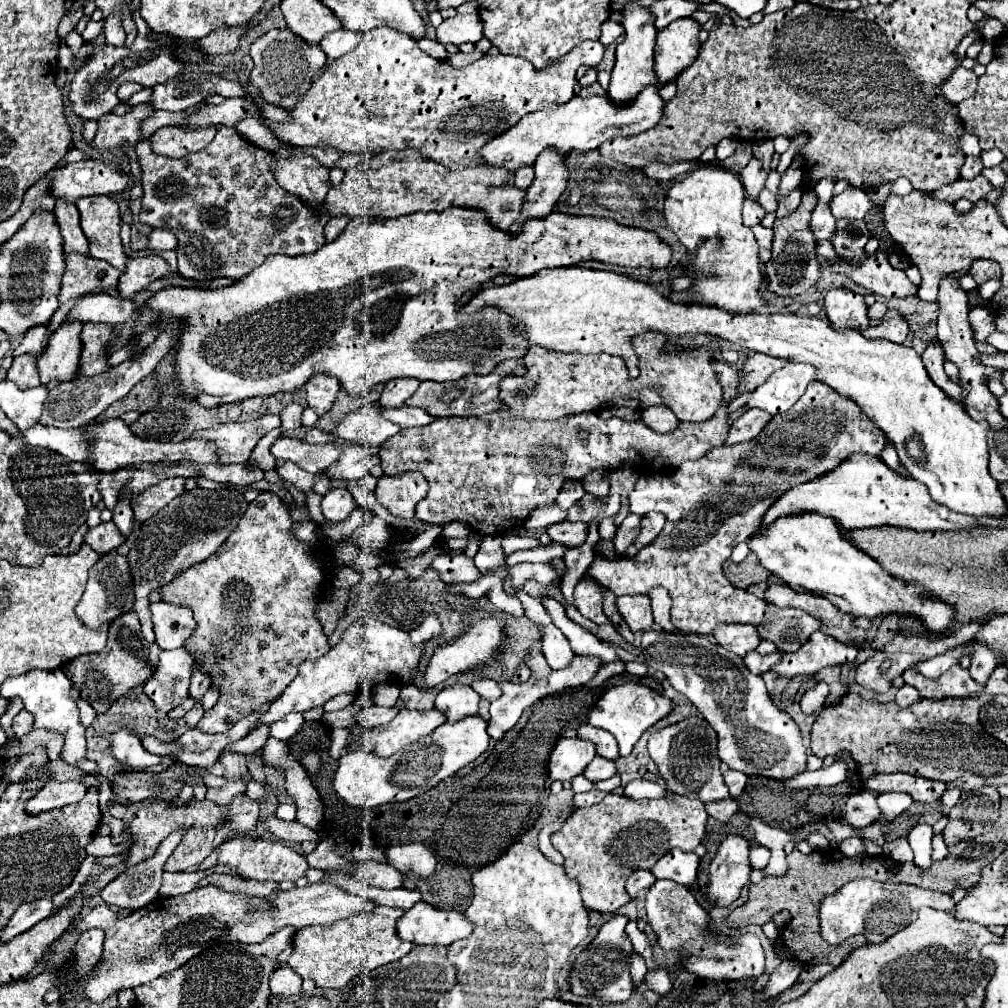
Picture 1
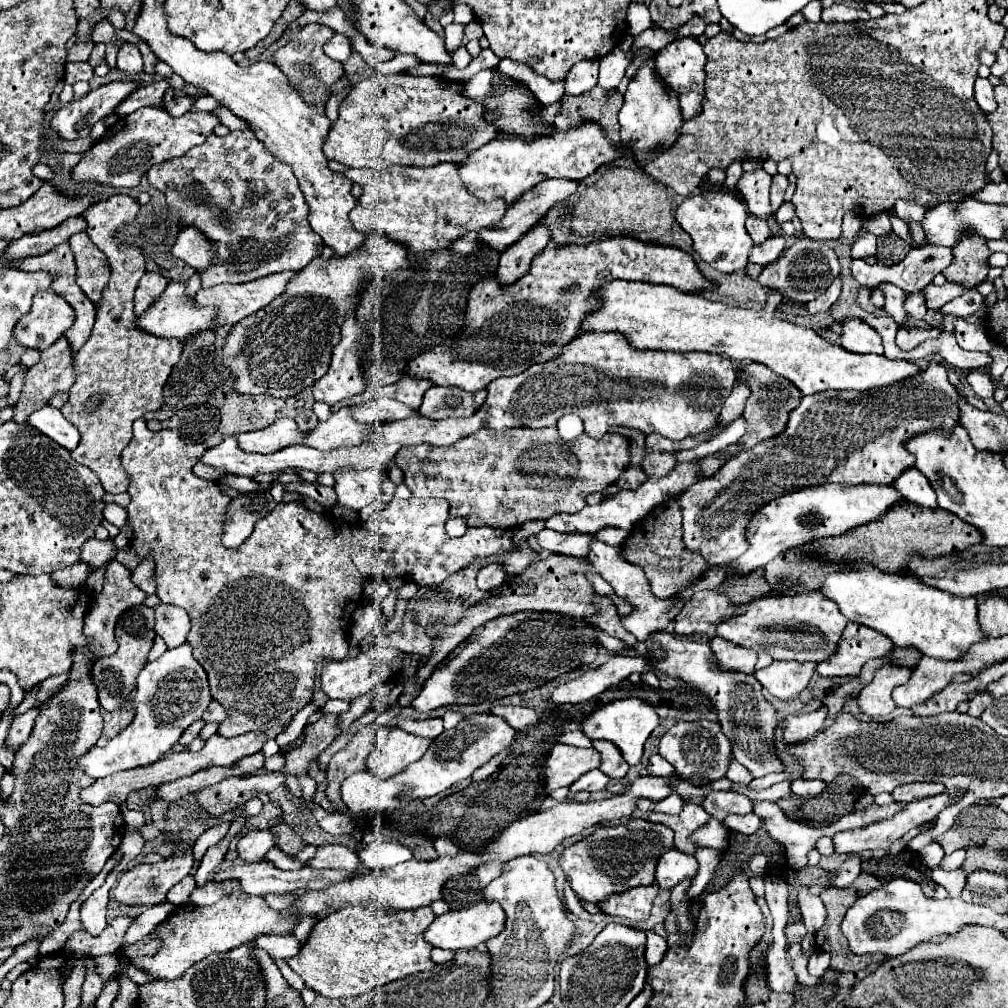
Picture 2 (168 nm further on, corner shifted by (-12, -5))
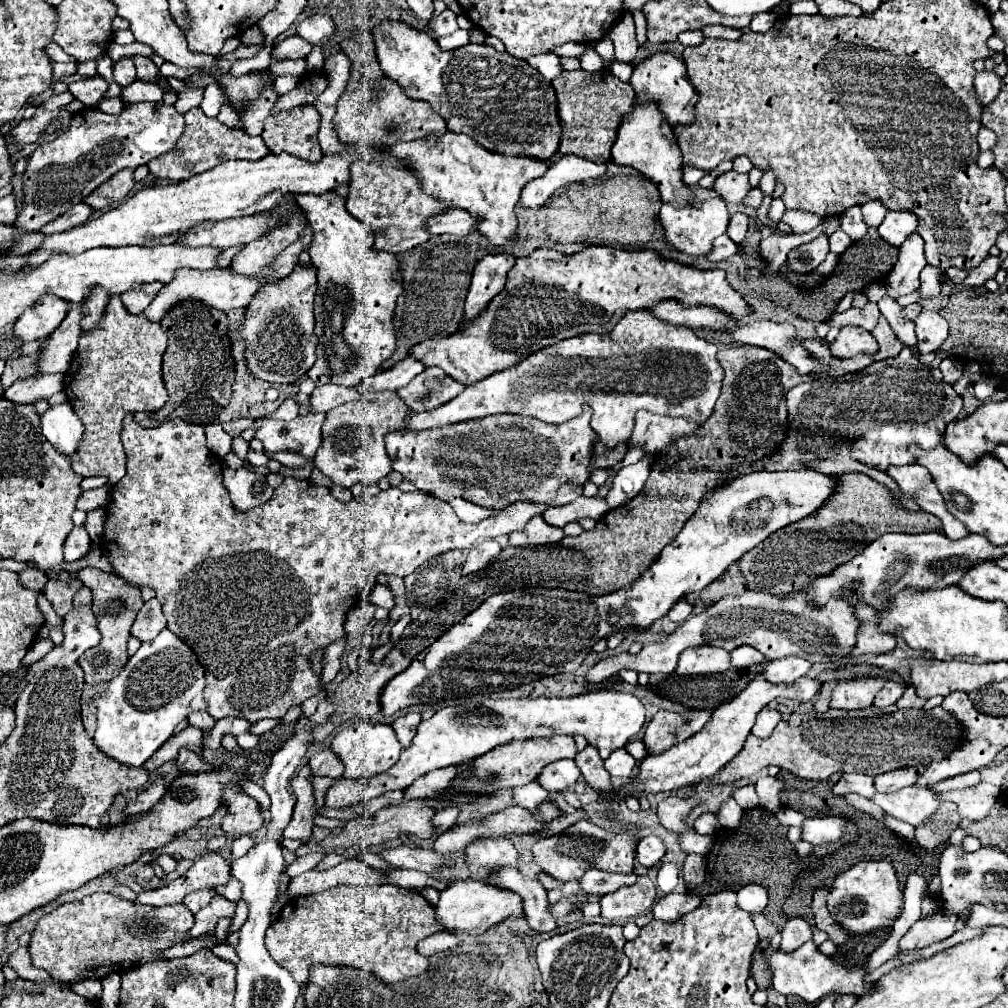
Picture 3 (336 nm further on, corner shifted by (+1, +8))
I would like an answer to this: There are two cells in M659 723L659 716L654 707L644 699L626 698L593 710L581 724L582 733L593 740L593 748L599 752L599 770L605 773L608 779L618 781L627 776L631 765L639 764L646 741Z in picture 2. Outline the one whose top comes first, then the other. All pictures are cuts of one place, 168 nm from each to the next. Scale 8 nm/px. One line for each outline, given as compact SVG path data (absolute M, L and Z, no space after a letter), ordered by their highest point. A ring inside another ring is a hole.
M630 698L607 703L593 712L582 721L582 733L591 740L608 741L619 749L623 759L631 765L638 765L646 741L651 732L659 725L659 716L654 707L644 699Z
M593 740L593 748L599 752L599 770L607 775L607 778L618 781L627 776L630 765L623 759L619 749L608 741Z

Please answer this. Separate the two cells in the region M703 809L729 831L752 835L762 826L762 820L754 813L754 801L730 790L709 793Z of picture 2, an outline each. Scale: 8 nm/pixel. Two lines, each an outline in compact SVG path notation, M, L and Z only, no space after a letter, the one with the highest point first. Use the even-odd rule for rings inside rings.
M719 790L708 794L703 809L707 811L710 818L715 818L721 825L726 826L724 821L729 814L754 813L754 801L740 793Z
M755 813L729 814L725 819L726 828L746 835L752 835L762 826L762 820Z

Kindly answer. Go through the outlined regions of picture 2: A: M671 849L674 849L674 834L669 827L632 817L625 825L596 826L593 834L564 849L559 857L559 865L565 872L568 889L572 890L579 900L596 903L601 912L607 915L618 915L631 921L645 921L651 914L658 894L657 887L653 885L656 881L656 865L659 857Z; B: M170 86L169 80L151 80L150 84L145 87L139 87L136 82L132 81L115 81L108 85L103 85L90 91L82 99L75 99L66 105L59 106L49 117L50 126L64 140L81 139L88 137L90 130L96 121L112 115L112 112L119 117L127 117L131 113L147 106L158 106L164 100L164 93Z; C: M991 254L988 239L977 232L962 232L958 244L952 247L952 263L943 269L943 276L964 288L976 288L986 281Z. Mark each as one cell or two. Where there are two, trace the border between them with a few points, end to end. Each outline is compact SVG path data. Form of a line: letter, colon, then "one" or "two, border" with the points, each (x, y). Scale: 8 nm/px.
A: two, border (652, 884), (636, 885), (621, 892), (615, 892), (596, 903)
B: two, border (138, 85), (125, 98), (114, 111)
C: one

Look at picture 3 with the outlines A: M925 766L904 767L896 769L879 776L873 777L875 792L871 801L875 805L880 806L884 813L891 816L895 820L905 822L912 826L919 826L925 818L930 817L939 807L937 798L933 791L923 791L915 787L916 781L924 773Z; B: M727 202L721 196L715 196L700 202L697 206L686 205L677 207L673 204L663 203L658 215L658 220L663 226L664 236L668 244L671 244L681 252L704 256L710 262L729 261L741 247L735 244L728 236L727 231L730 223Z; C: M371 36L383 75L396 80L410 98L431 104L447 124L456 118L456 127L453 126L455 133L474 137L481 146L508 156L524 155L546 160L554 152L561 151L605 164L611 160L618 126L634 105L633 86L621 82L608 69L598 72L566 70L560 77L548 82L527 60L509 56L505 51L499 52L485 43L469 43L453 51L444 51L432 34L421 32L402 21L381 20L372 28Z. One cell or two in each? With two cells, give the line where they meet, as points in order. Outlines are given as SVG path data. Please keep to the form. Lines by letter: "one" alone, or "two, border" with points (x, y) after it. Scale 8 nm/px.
A: two, border (914, 785), (907, 785), (889, 792), (877, 791)
B: two, border (726, 234), (720, 235), (714, 241), (713, 250), (705, 256)
C: two, border (551, 82), (555, 96), (558, 126), (560, 128), (559, 150)

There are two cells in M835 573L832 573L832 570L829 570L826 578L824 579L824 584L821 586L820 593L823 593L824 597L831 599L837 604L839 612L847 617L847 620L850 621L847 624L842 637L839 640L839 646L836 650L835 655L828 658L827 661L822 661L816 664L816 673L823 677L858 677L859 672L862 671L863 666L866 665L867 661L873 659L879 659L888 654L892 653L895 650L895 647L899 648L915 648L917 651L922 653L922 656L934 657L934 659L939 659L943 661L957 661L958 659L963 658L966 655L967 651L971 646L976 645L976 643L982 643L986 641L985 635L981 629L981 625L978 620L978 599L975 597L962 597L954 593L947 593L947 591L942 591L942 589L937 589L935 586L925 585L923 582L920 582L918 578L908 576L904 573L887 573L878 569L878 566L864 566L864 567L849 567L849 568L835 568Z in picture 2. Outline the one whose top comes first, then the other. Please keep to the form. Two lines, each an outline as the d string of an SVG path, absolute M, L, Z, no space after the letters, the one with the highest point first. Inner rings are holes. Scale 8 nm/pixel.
M878 566L835 568L835 573L829 570L820 593L837 604L839 612L847 620L870 629L879 631L889 637L892 644L899 648L915 648L922 656L934 657L943 661L957 661L966 655L971 646L986 641L978 620L978 599L962 597L954 593L947 593L935 586L925 585L918 578L904 573L887 573Z
M850 622L840 637L835 655L816 664L816 673L823 677L858 677L867 661L888 656L895 647L879 631Z

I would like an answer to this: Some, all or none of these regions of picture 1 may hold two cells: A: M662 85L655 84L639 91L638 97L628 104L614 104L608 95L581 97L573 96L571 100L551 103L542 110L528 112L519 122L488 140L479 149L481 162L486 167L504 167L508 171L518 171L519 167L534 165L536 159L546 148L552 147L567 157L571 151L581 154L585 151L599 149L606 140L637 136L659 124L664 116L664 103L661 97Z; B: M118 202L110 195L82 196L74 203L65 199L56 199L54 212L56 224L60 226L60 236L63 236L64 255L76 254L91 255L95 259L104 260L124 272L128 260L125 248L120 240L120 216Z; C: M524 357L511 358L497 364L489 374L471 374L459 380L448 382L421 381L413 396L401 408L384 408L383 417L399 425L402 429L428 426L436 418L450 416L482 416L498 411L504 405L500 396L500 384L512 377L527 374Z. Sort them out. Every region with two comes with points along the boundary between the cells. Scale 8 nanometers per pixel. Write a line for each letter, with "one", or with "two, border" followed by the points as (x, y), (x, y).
A: one
B: two, border (74, 203), (78, 210), (80, 227), (87, 240), (89, 254)
C: two, border (406, 405), (421, 407), (436, 417)

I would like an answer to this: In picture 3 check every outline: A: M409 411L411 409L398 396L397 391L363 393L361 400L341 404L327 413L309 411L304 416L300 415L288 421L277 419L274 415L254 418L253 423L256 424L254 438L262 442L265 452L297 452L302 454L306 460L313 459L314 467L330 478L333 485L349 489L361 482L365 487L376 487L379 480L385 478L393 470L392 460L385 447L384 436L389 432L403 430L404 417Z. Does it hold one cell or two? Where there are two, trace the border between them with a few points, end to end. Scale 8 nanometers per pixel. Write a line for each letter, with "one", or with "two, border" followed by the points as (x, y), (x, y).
A: two, border (326, 413), (321, 428), (320, 445), (313, 459)

